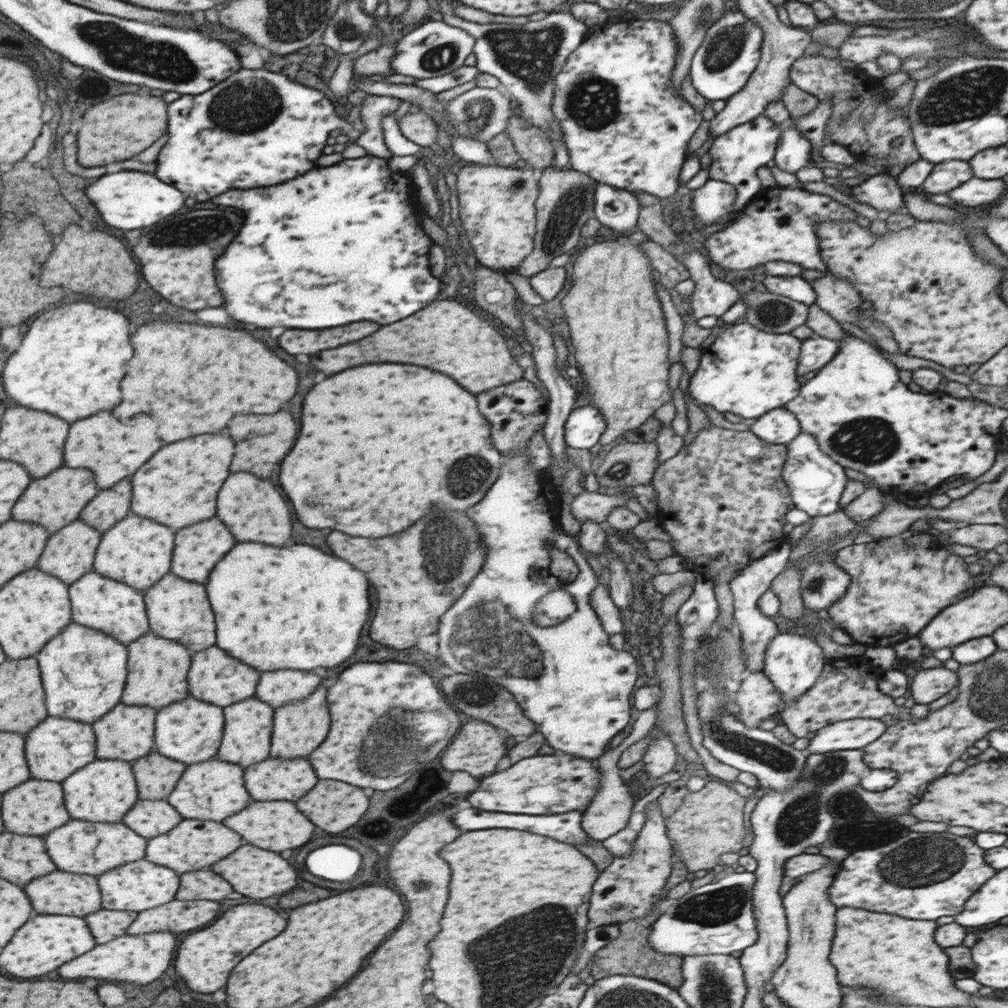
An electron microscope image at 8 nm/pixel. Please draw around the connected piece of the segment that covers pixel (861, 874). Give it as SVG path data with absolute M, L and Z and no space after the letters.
M910 831L886 846L858 849L848 854L828 889L828 898L837 909L854 906L914 920L956 916L968 898L998 872L984 861L984 853L972 836L962 837L947 831Z

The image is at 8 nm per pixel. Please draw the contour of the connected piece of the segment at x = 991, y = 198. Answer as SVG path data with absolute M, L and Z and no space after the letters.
M972 178L968 184L954 188L948 196L964 206L981 206L1002 199L1006 195L1006 185L1002 179L980 180Z

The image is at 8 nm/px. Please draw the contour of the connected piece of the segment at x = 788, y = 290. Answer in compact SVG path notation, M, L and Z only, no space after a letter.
M770 276L763 280L767 290L810 306L815 303L816 293L811 283L798 276Z

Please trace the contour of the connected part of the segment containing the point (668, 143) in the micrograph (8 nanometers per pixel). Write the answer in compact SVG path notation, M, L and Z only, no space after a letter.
M634 20L633 22L606 23L597 26L597 31L586 36L585 40L566 59L562 70L554 77L554 92L551 109L555 120L559 122L563 130L563 140L569 152L570 166L581 173L588 174L598 183L609 185L615 189L623 189L634 193L648 193L658 198L668 198L673 202L676 200L676 191L679 188L678 175L682 170L682 164L687 158L688 142L702 124L702 112L695 109L680 93L677 93L671 85L673 70L678 55L678 44L674 40L674 31L670 23L660 20Z

